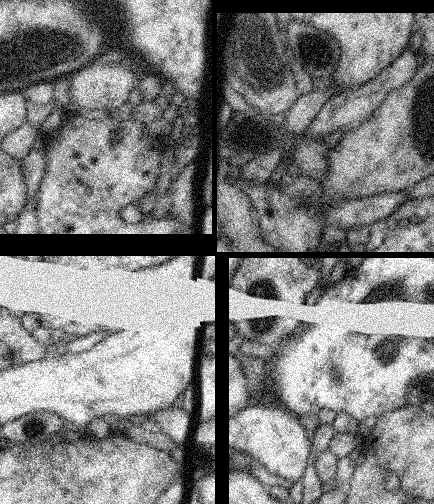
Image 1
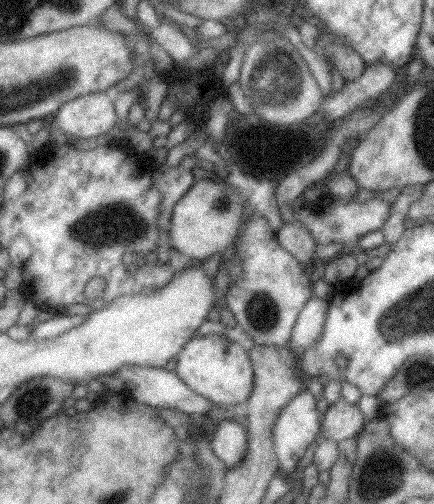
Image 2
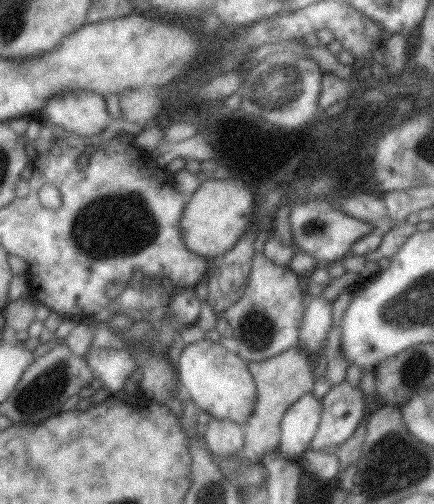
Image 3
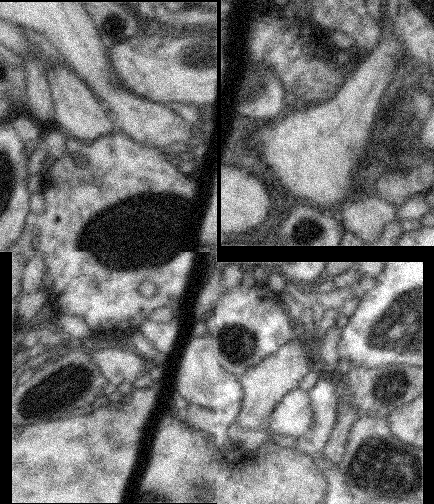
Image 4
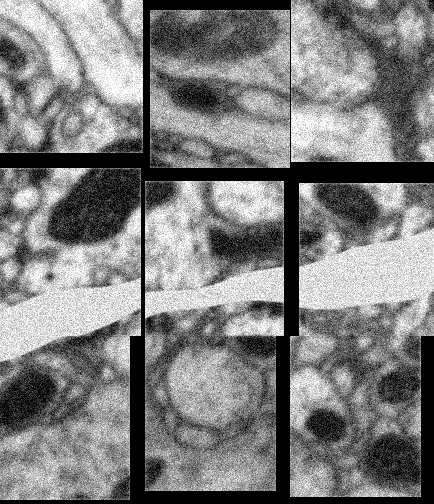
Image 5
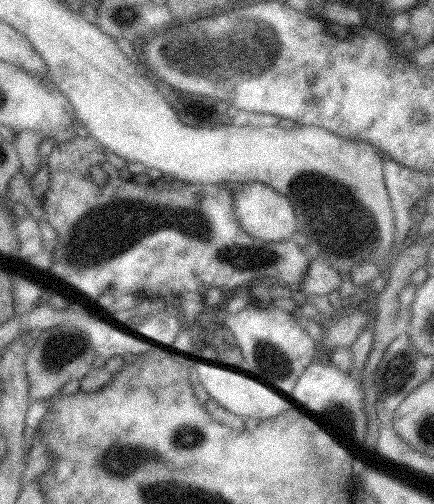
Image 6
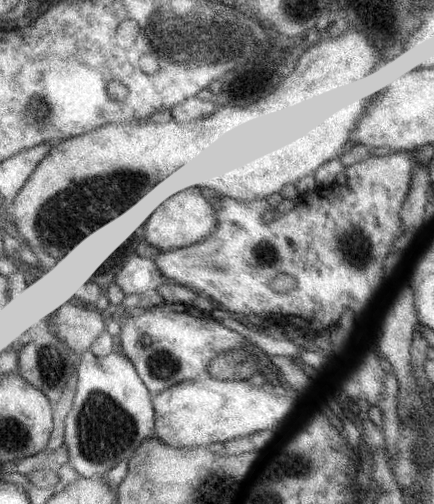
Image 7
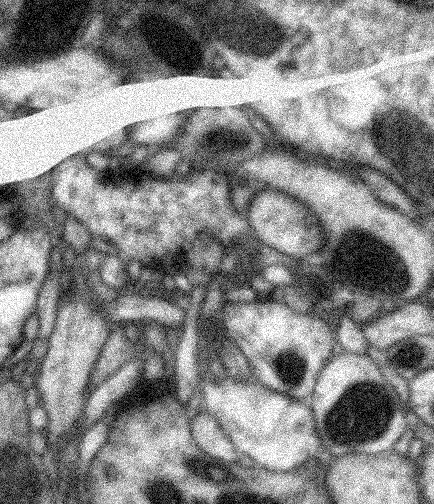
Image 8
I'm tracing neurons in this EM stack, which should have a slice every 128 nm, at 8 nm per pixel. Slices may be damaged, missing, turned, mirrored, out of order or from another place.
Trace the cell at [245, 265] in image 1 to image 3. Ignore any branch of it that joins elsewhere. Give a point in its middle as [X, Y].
[267, 322]

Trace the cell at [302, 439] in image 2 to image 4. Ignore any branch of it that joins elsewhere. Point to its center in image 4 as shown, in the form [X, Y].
[291, 419]

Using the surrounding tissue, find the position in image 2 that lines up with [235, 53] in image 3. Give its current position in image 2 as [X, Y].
[229, 51]

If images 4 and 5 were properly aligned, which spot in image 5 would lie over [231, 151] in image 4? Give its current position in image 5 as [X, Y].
[254, 149]

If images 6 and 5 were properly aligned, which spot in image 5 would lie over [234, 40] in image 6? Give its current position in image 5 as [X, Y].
[234, 22]

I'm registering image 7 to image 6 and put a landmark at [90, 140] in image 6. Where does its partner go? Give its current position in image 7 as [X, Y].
[360, 146]

